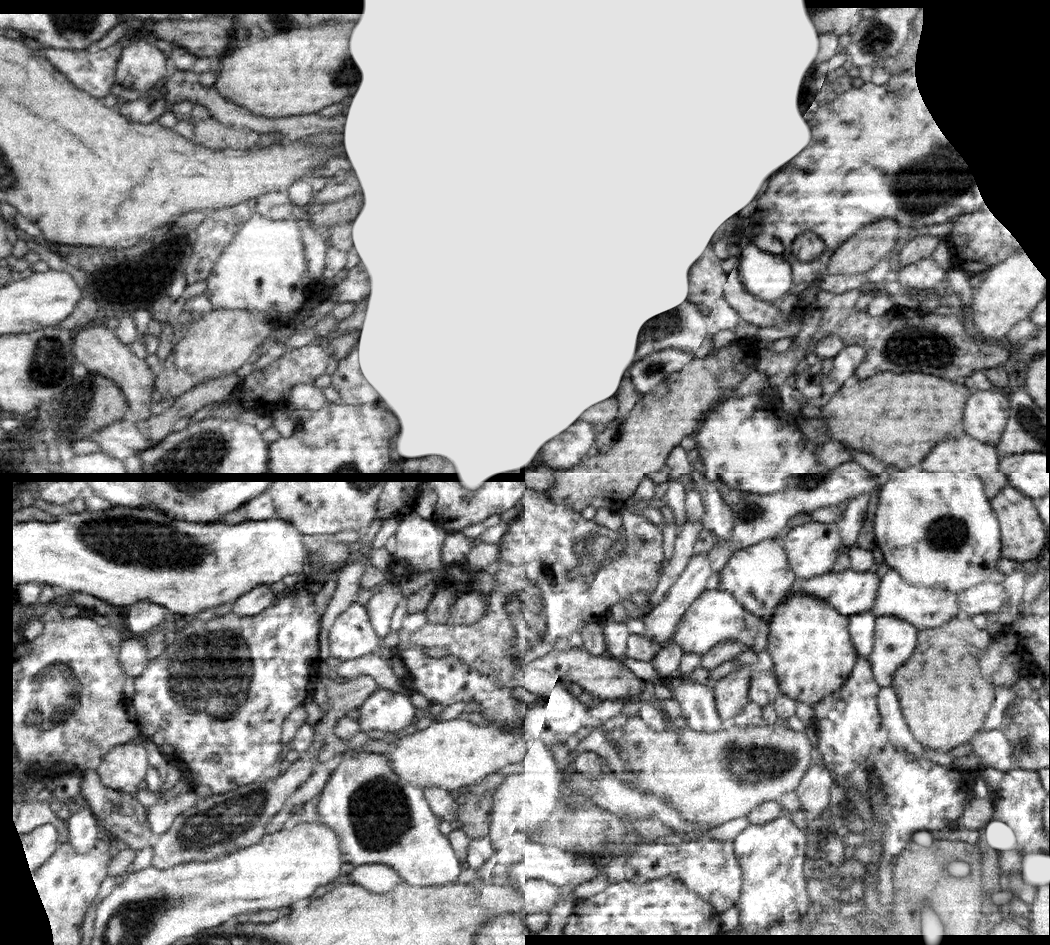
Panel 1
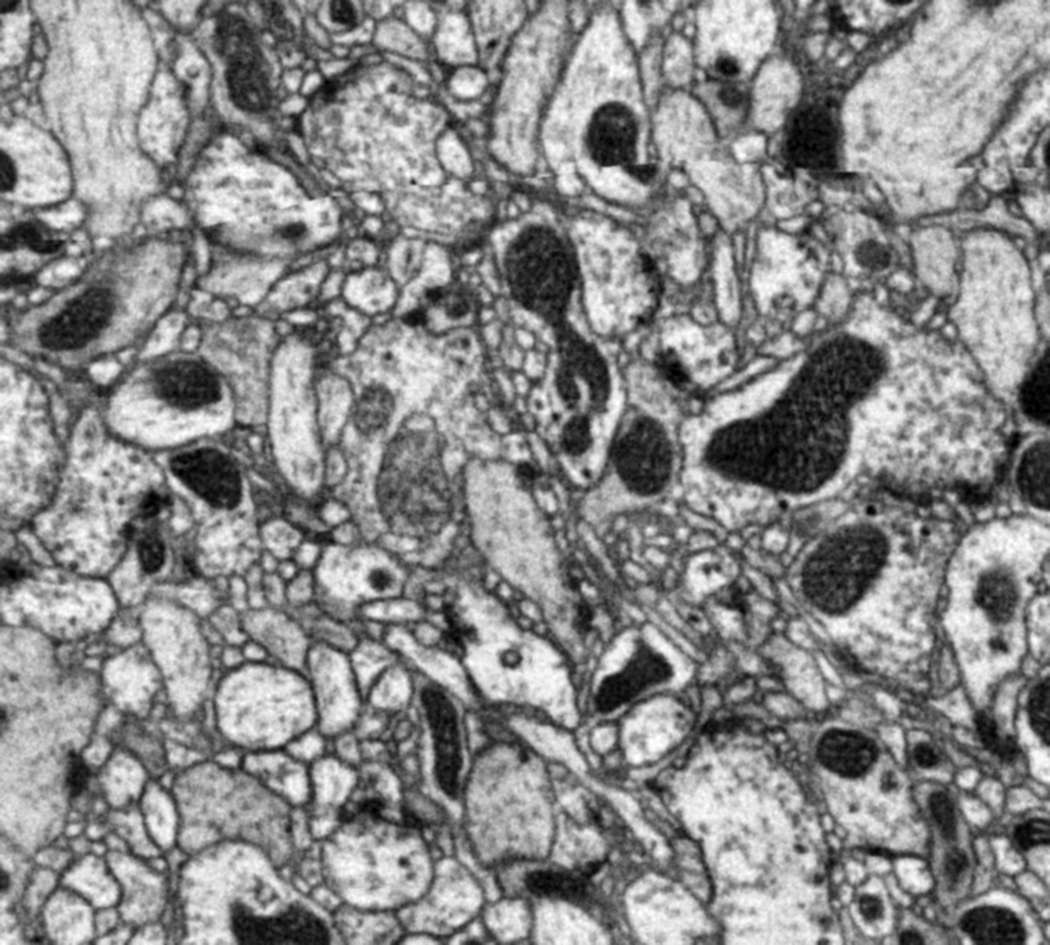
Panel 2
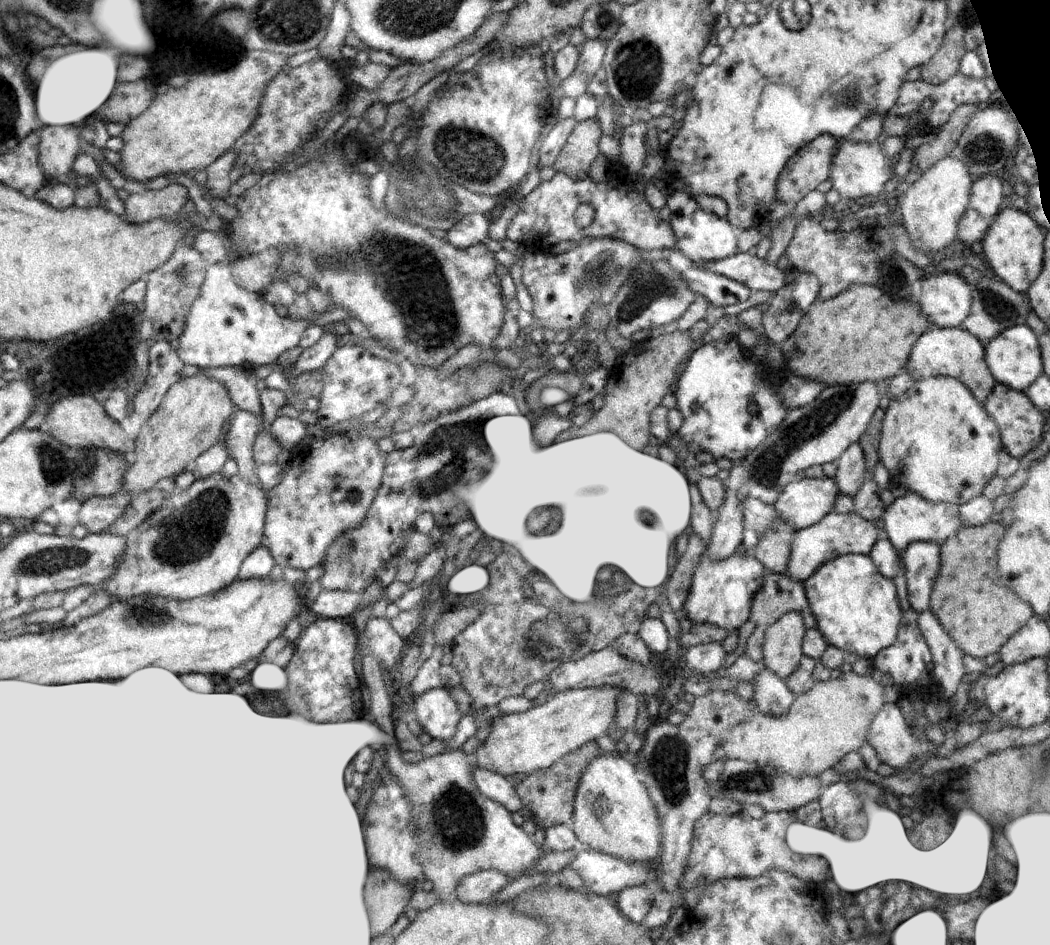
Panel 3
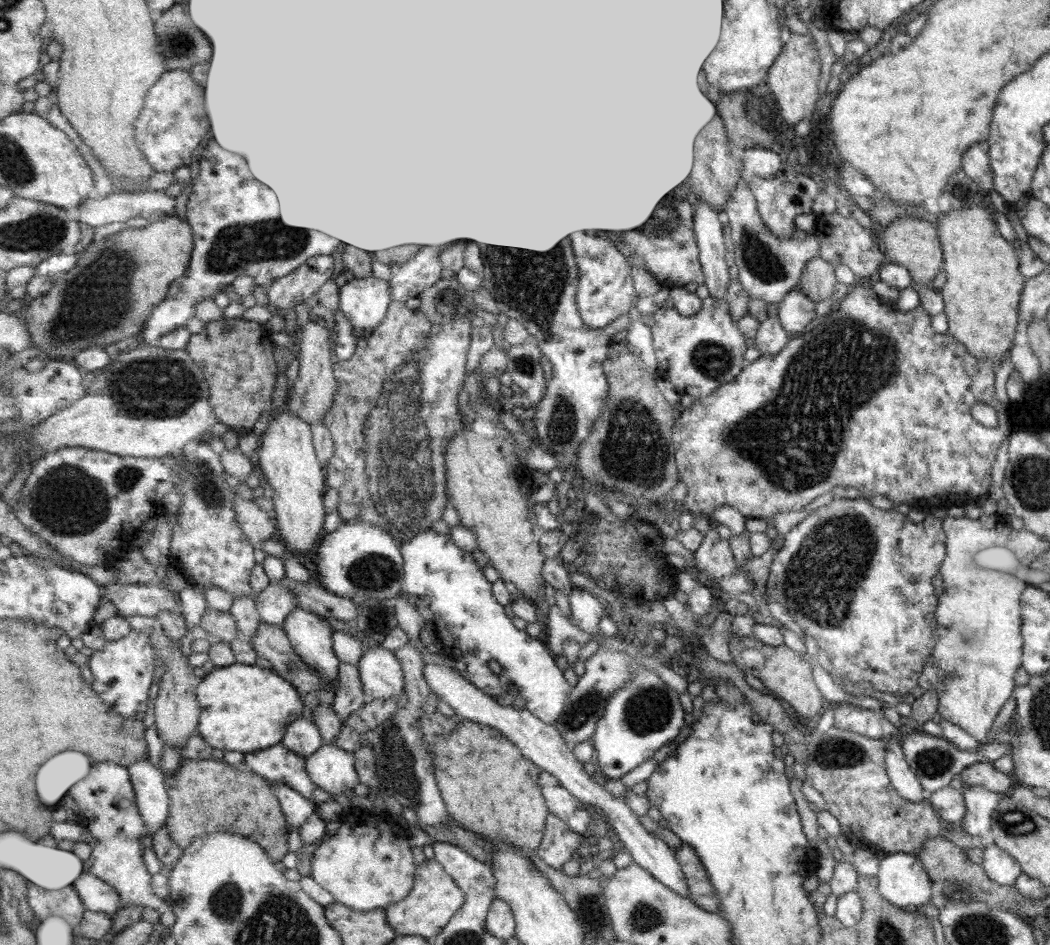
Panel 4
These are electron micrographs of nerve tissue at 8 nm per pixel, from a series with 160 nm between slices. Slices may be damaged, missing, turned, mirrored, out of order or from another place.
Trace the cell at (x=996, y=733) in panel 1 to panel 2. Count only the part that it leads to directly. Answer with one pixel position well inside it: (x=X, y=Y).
(x=159, y=808)

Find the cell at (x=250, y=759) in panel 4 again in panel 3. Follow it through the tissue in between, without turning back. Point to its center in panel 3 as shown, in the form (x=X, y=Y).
(x=920, y=564)

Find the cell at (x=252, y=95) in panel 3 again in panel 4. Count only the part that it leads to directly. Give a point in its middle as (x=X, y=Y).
(x=981, y=296)

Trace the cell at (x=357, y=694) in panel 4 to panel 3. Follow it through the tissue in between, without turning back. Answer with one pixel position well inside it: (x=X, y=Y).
(x=758, y=516)

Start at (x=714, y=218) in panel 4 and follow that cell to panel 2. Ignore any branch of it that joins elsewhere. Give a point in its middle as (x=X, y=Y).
(x=727, y=288)

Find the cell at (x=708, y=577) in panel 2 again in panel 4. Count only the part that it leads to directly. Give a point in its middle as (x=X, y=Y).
(x=714, y=559)

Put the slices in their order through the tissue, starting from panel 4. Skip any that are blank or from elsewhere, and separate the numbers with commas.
4, 2, 3, 1

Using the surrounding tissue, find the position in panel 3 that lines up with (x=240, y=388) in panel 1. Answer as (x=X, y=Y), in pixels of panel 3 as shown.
(x=232, y=437)

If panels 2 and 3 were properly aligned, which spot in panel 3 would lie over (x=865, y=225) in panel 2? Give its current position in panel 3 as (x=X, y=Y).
(x=157, y=290)

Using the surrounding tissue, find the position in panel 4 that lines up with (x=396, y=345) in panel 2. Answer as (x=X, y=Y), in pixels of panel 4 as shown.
(x=385, y=346)

